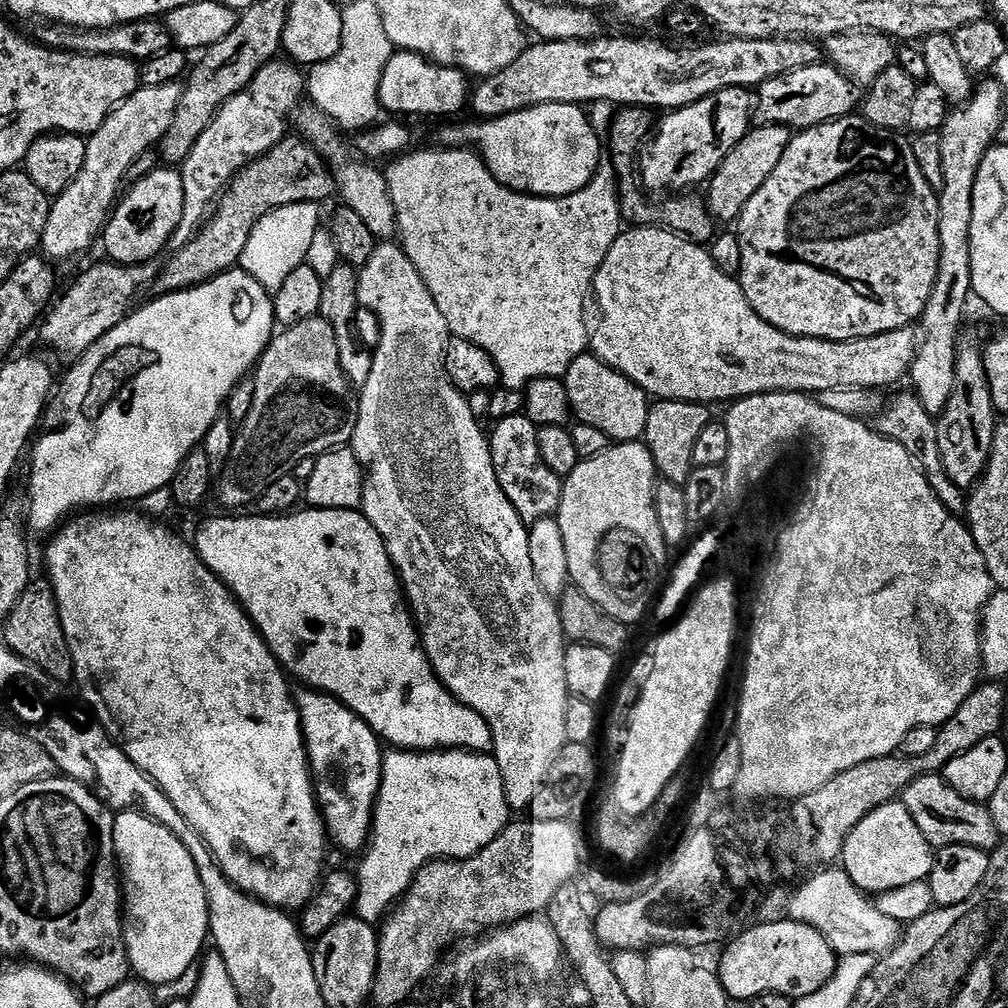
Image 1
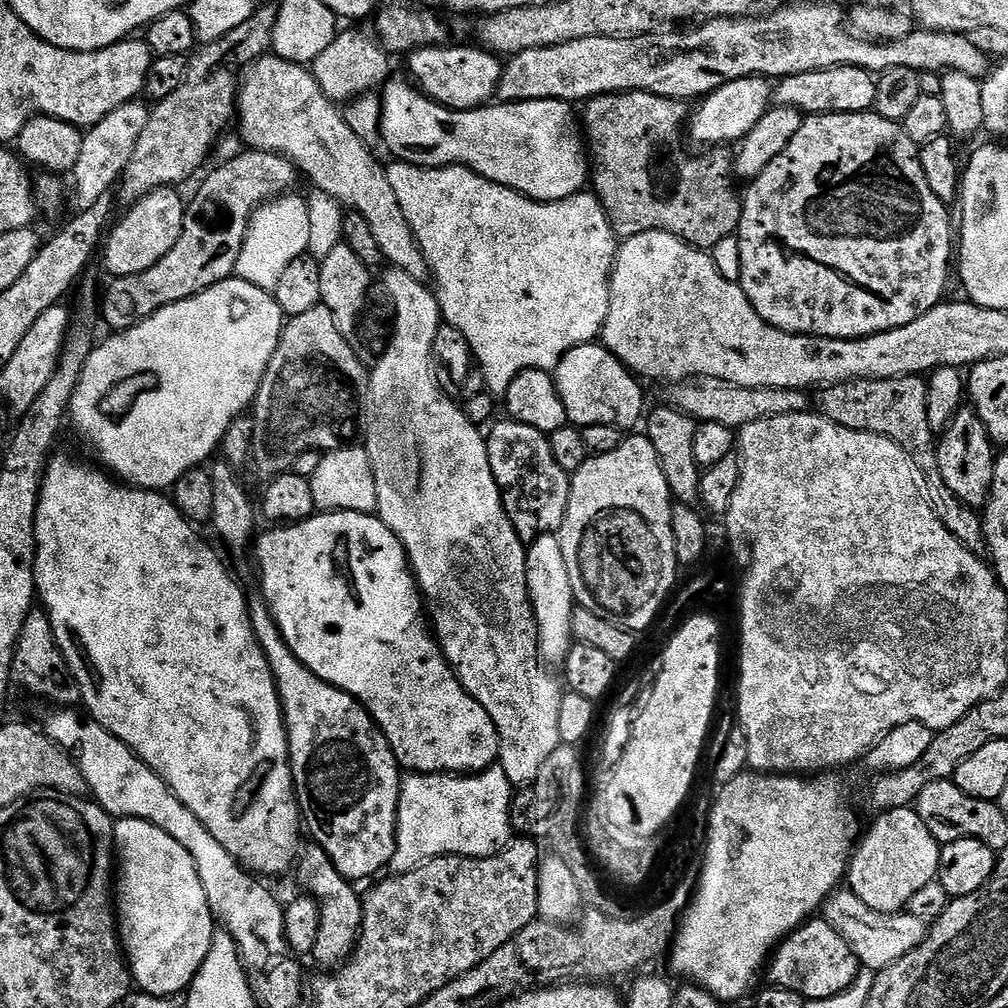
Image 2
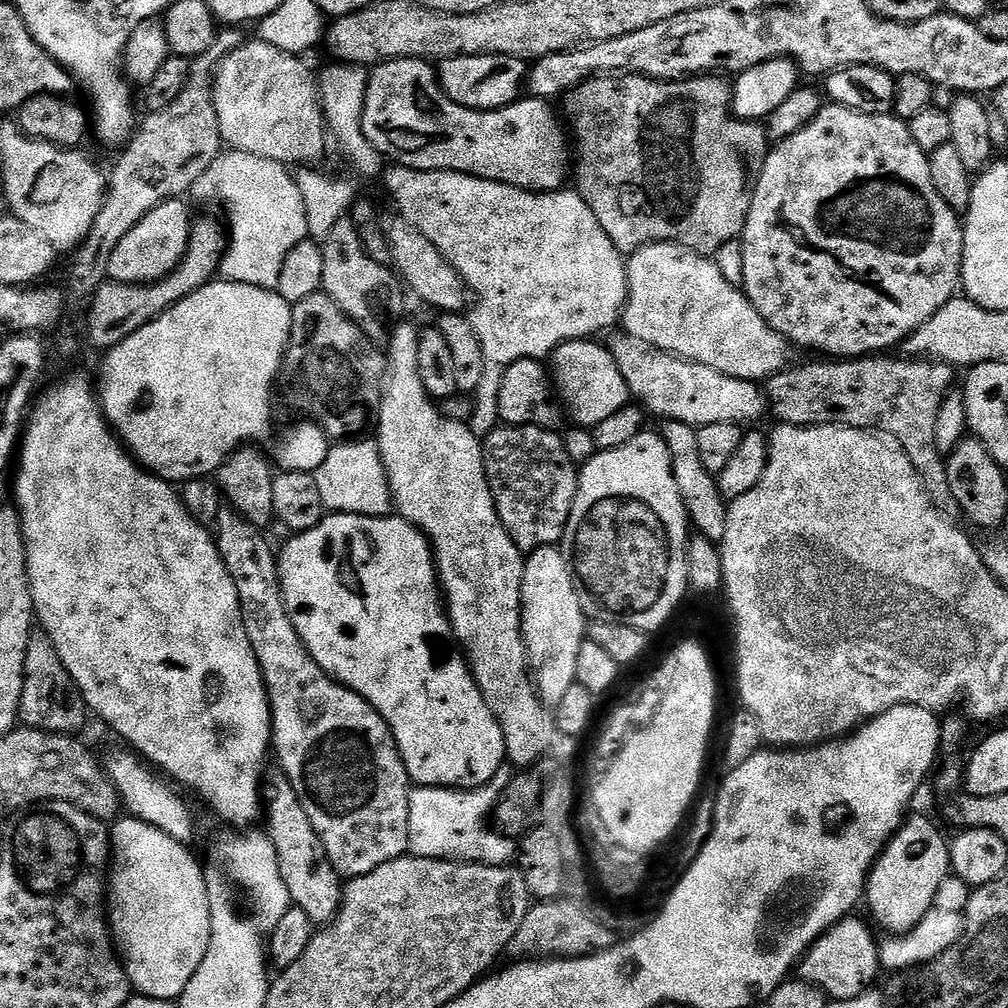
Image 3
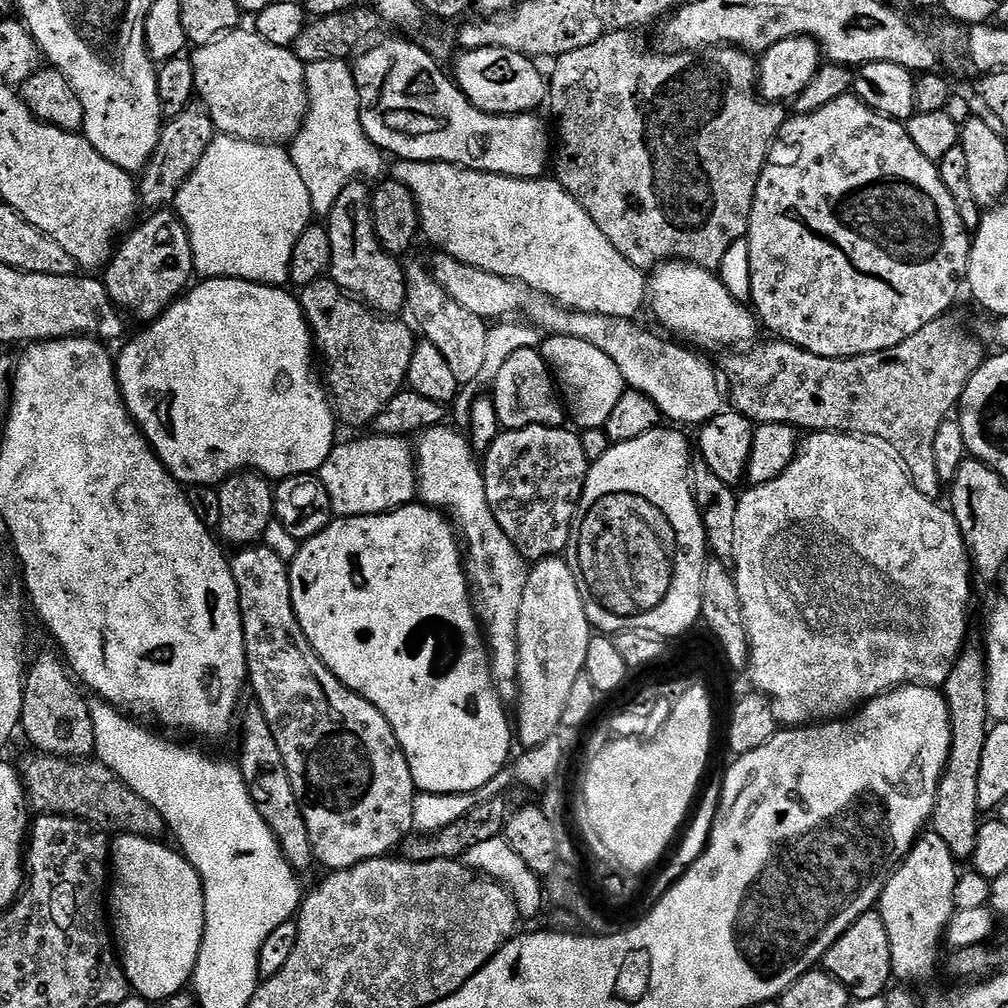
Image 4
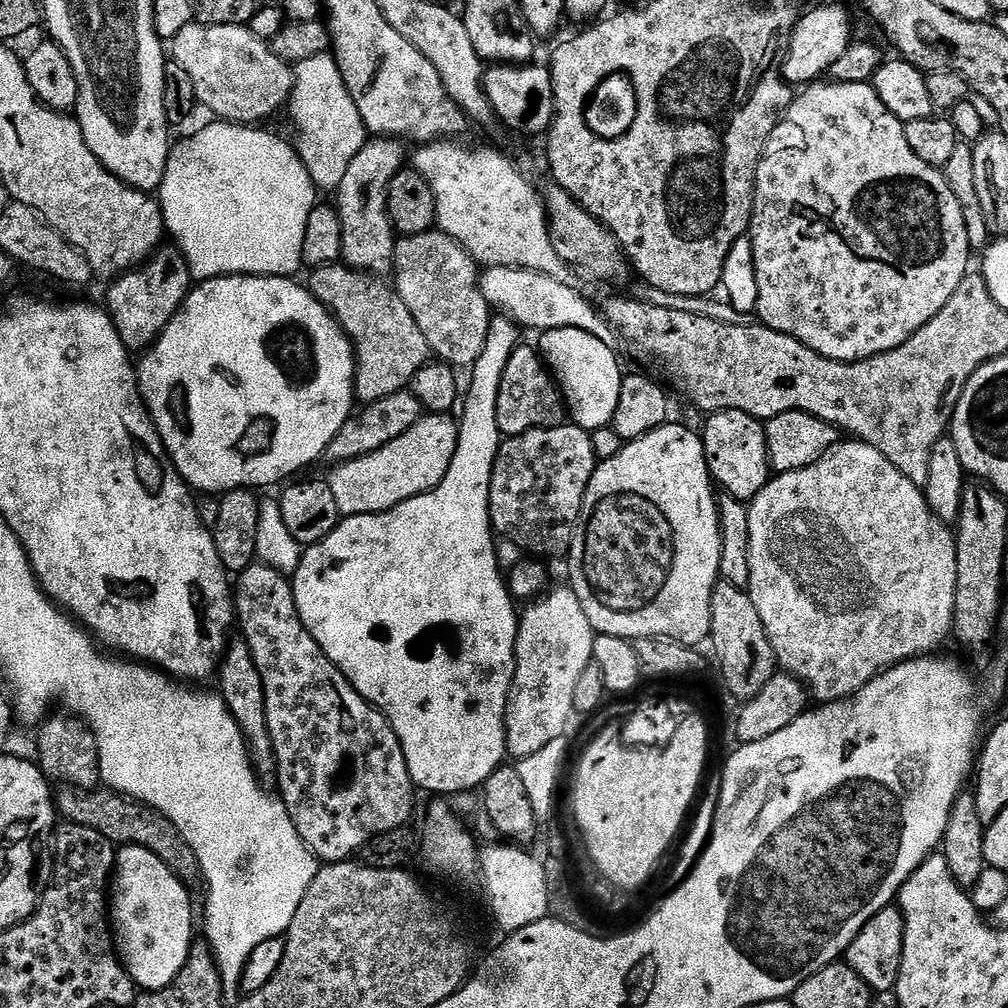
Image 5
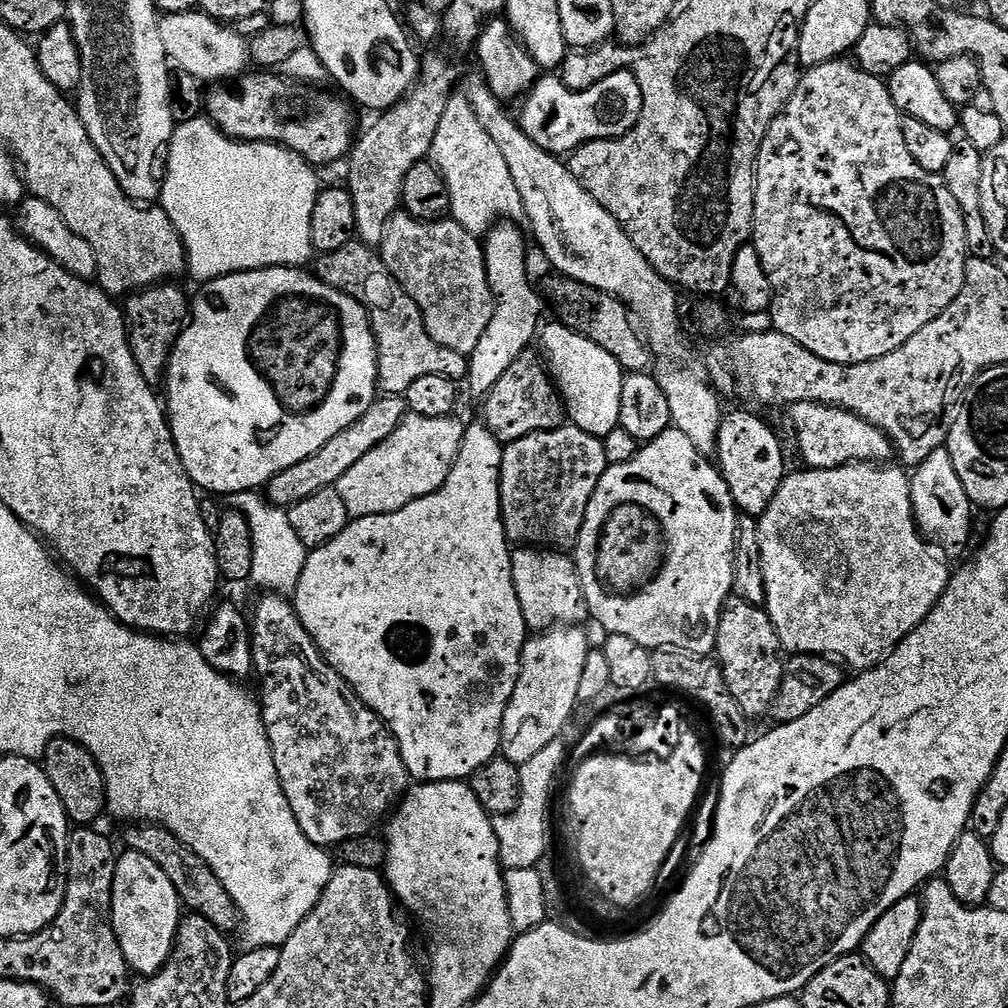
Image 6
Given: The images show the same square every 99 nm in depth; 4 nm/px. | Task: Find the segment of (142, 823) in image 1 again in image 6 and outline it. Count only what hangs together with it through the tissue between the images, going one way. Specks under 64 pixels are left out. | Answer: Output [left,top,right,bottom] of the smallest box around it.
[112,850,181,977]

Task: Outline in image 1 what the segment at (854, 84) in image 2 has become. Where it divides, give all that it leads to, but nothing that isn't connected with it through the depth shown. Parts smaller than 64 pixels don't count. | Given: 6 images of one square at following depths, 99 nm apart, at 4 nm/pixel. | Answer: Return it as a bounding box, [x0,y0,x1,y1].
[752,62,859,130]

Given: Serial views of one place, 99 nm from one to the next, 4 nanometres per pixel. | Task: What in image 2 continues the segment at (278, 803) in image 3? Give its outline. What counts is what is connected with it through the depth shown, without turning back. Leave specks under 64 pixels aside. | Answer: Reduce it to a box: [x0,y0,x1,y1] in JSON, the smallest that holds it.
[294,842,364,970]

